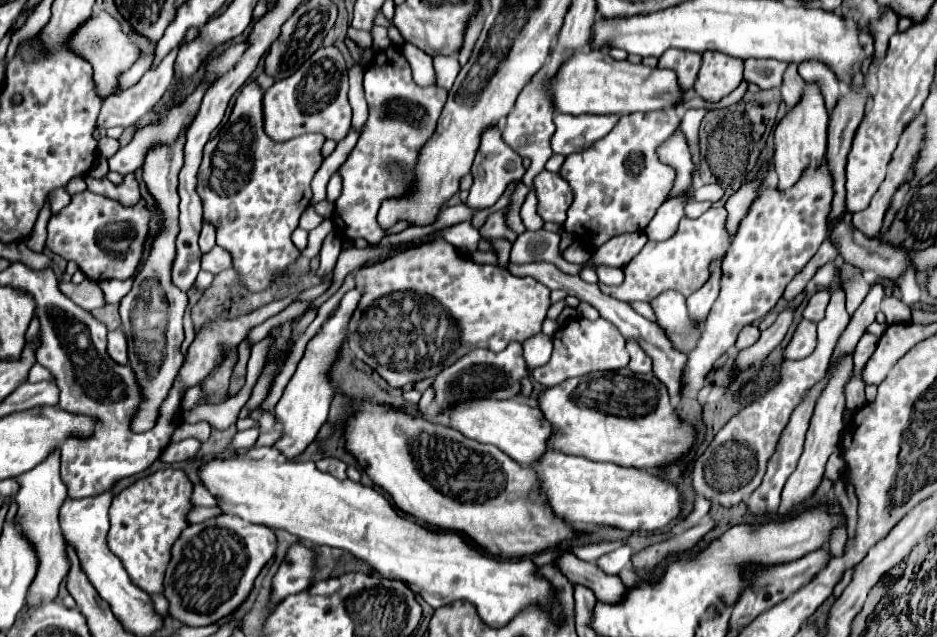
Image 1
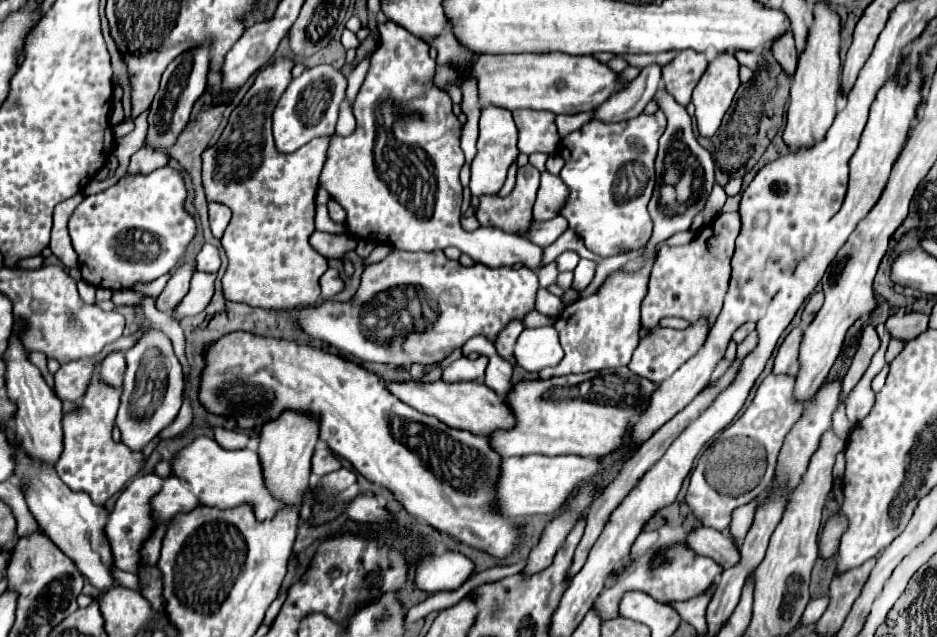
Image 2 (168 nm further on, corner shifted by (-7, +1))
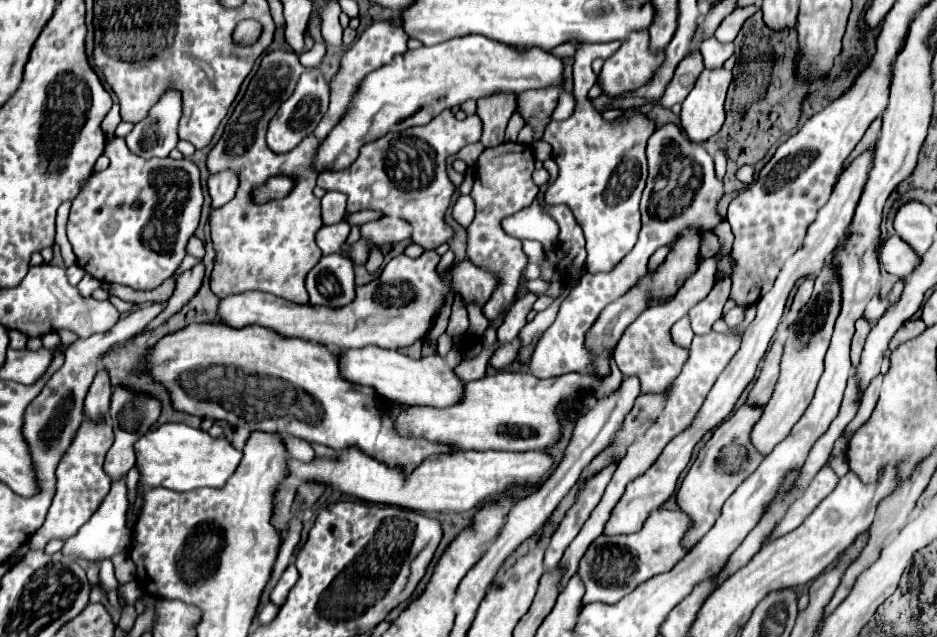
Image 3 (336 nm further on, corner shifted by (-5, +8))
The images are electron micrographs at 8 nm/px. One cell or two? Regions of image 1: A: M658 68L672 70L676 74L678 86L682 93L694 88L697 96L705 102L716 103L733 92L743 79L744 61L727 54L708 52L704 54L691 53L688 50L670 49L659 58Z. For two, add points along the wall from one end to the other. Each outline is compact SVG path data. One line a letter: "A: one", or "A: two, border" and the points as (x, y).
A: two, border (702, 55), (696, 80), (692, 85), (693, 87)

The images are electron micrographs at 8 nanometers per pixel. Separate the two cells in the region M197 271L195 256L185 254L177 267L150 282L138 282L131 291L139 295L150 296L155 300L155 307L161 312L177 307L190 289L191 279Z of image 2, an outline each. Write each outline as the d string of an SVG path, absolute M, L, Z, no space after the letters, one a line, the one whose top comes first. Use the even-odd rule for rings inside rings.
M185 254L179 265L169 271L170 279L167 281L165 289L158 295L158 298L154 299L157 310L169 312L169 310L177 307L182 298L186 297L190 289L192 276L196 271L195 256Z
M165 273L158 279L152 280L150 282L138 282L132 286L131 291L134 293L139 293L139 295L150 296L152 298L158 298L158 295L162 293L167 285L167 281L170 279L169 273Z

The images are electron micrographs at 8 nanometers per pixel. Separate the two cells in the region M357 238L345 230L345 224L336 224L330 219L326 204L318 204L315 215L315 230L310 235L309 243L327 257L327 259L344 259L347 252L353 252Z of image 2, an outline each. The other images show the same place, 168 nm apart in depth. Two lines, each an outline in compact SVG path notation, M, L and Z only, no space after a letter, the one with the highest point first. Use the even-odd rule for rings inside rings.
M318 204L315 215L315 230L328 232L330 234L345 233L345 224L336 224L330 219L326 204Z
M314 230L310 235L309 243L315 249L327 257L327 259L344 259L347 252L353 252L357 246L357 238L350 233L330 234L320 230Z

